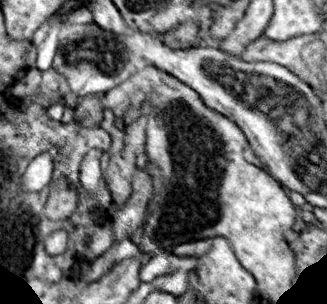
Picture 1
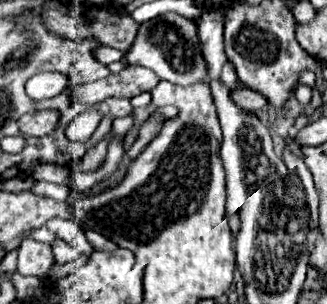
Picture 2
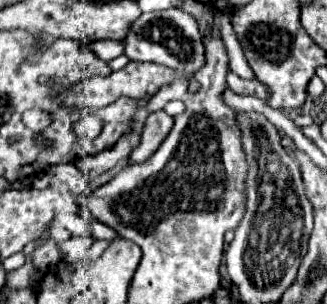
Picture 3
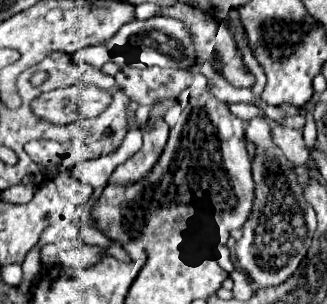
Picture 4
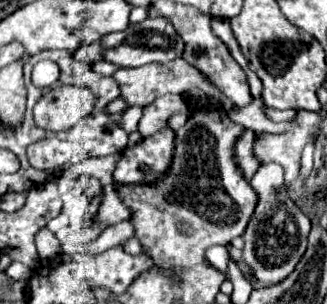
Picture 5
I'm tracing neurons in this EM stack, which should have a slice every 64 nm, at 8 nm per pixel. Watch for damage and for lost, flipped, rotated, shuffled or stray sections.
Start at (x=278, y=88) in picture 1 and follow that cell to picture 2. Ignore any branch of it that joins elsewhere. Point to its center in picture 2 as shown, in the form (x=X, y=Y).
(x=280, y=214)

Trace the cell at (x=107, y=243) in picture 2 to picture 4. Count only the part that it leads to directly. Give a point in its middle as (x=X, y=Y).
(x=92, y=235)

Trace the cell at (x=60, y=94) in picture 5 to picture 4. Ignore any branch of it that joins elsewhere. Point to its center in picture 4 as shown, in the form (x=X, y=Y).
(x=67, y=106)

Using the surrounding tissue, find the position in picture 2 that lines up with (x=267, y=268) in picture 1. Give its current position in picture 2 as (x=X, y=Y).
(x=163, y=299)

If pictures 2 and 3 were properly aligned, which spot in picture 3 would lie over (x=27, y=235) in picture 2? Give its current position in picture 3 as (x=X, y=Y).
(x=35, y=230)

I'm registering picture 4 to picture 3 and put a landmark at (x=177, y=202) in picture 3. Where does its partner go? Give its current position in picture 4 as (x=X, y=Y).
(x=177, y=197)

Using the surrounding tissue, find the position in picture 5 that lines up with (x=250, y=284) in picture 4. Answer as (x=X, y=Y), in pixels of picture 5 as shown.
(x=246, y=289)

